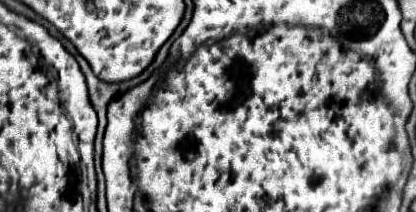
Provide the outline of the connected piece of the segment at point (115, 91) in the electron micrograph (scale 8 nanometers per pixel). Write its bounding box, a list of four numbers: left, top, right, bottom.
[80,63,144,135]

